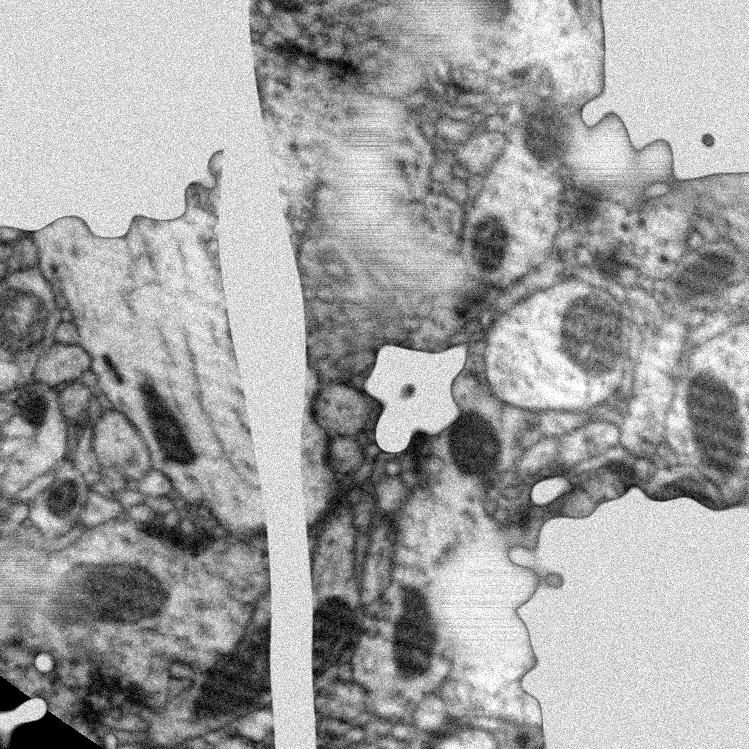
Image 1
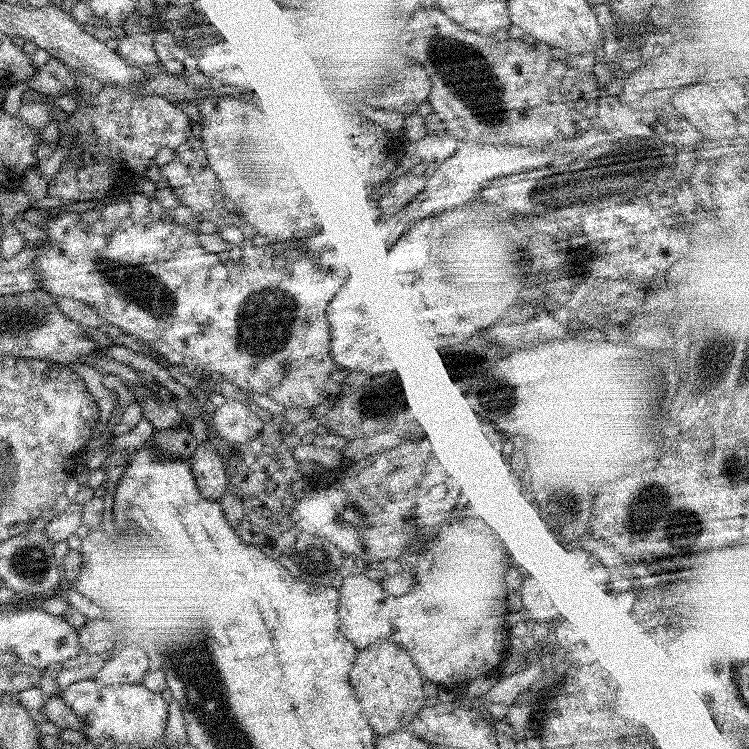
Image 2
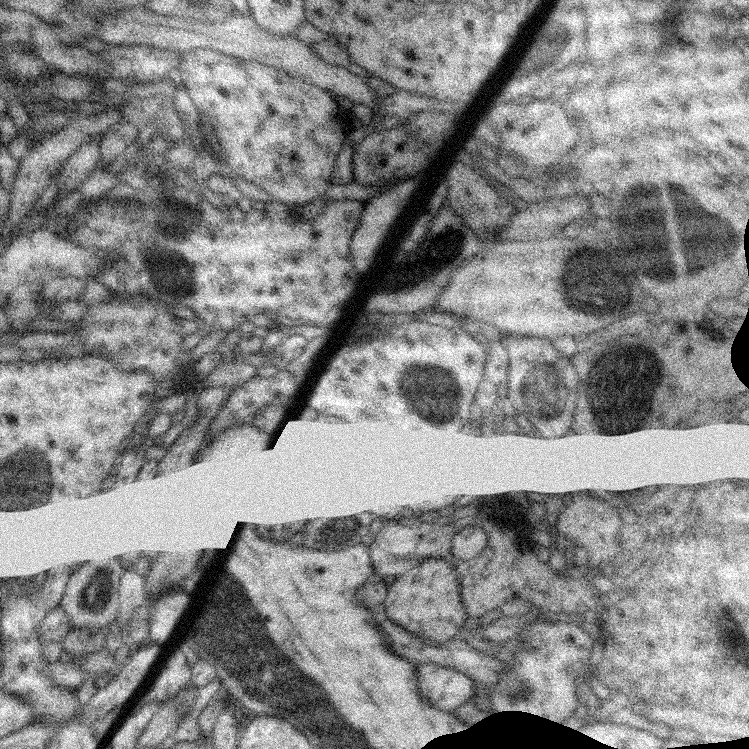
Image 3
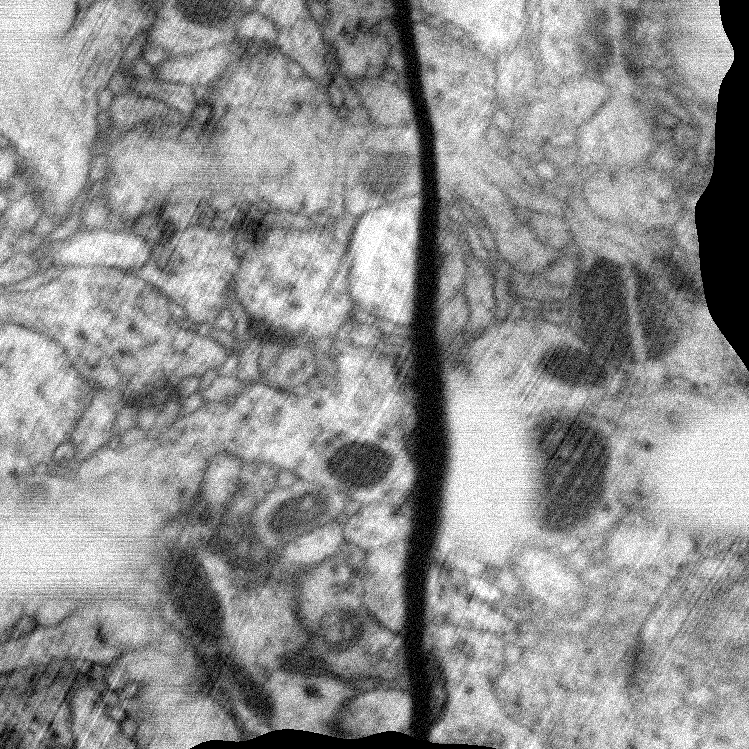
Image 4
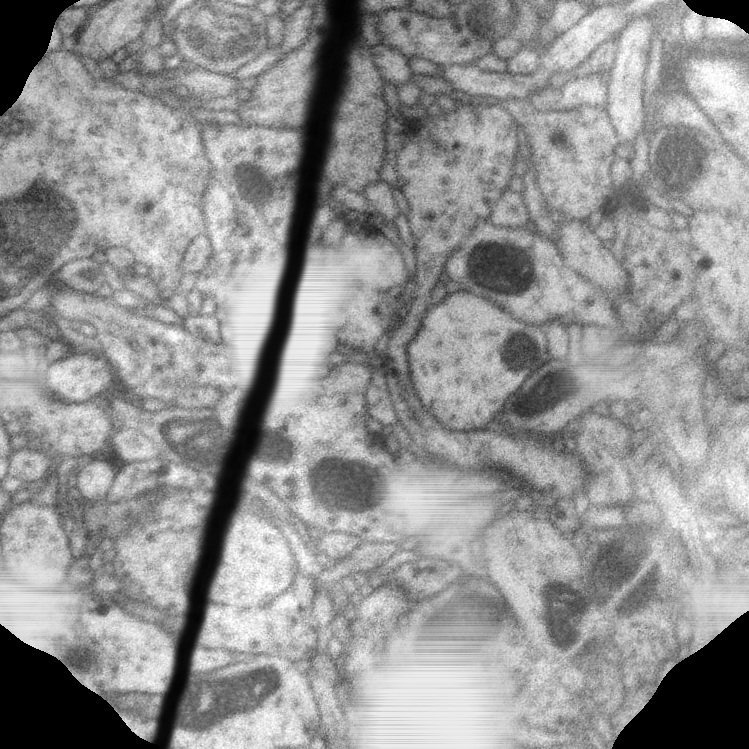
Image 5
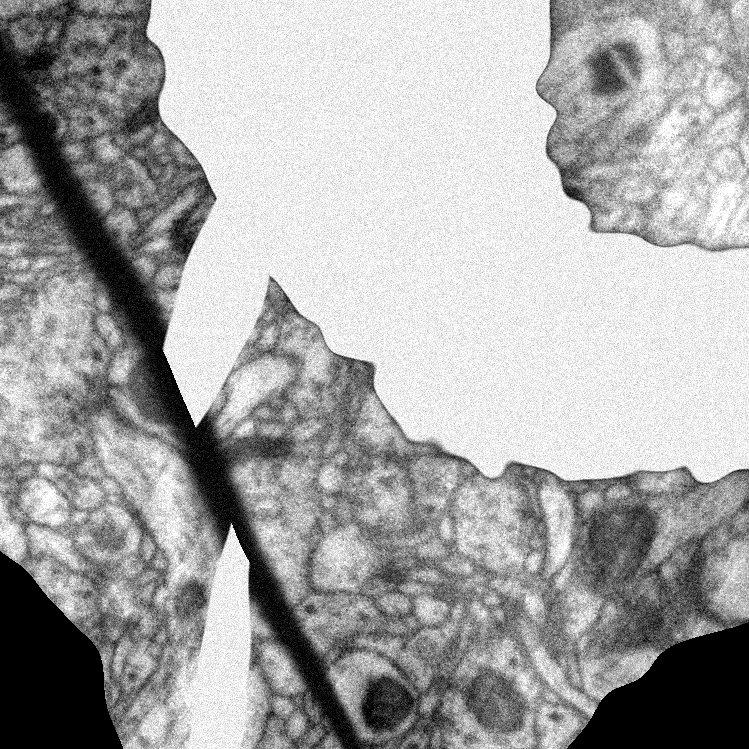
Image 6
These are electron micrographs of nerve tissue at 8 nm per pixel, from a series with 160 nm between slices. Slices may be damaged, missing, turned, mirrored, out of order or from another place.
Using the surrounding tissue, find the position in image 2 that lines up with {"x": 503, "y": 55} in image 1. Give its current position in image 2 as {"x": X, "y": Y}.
{"x": 651, "y": 485}

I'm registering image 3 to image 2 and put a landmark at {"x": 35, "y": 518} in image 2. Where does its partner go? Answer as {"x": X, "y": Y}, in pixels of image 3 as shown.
{"x": 86, "y": 570}

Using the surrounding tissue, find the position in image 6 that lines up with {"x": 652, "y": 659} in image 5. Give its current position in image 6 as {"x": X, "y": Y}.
{"x": 698, "y": 56}

